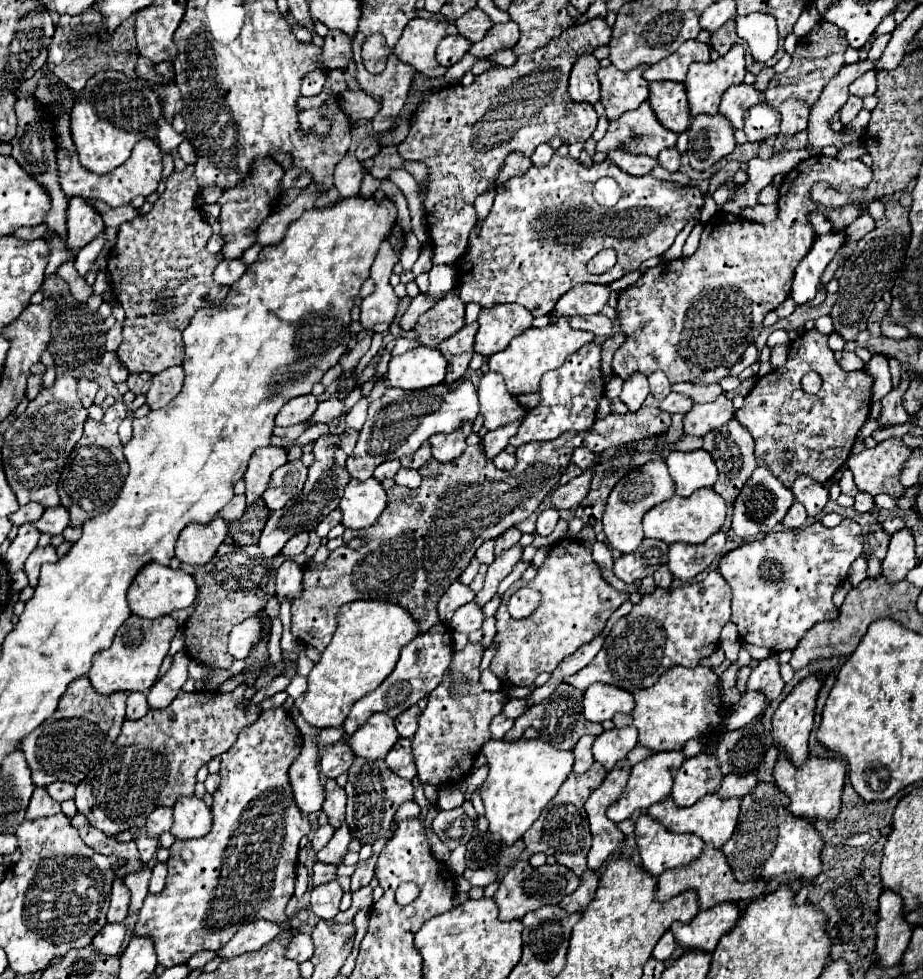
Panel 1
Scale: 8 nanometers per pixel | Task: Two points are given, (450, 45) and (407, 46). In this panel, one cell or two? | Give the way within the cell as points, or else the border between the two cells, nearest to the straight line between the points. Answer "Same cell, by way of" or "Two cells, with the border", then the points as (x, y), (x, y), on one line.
Two cells, with the border (446, 35), (437, 46), (436, 59), (441, 66), (446, 66), (447, 68)

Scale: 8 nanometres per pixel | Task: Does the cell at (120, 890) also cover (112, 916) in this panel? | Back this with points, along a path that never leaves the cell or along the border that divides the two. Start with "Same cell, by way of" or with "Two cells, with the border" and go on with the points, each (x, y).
Same cell, by way of (122, 912)

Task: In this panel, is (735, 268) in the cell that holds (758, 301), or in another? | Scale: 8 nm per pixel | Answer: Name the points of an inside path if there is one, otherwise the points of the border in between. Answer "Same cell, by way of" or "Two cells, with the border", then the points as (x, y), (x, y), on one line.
Same cell, by way of (743, 285)

